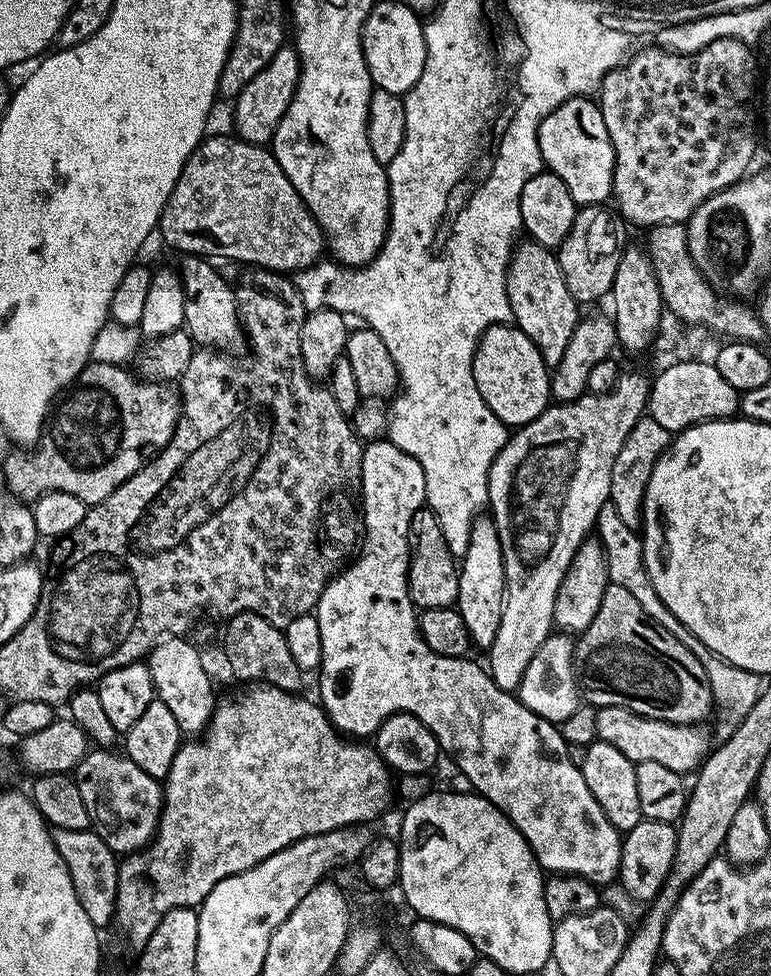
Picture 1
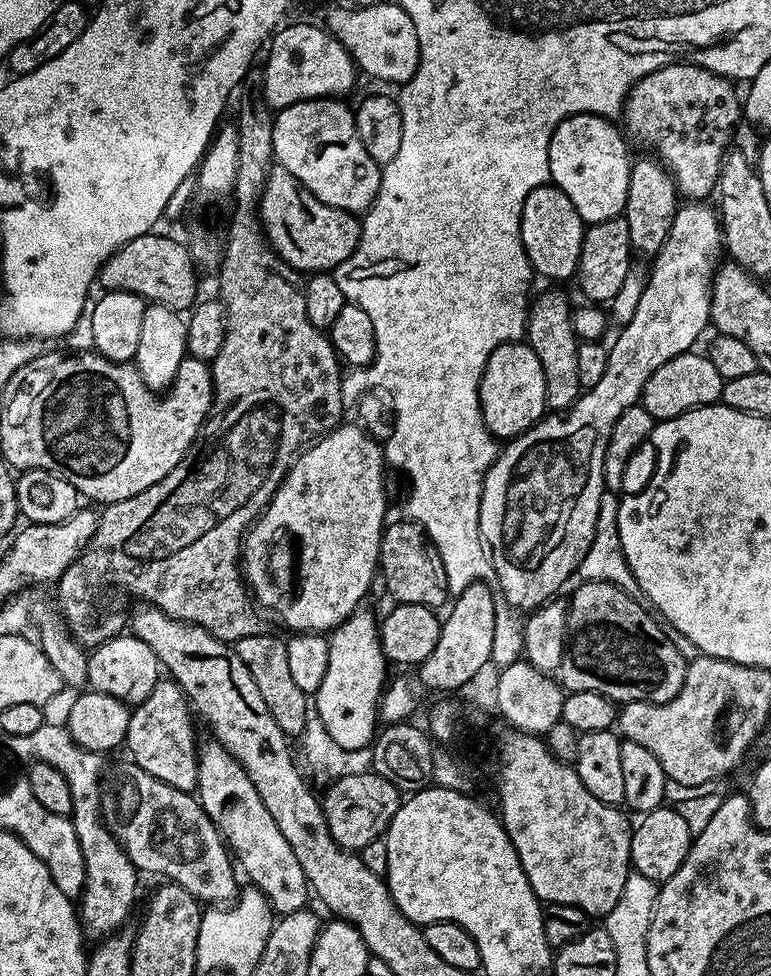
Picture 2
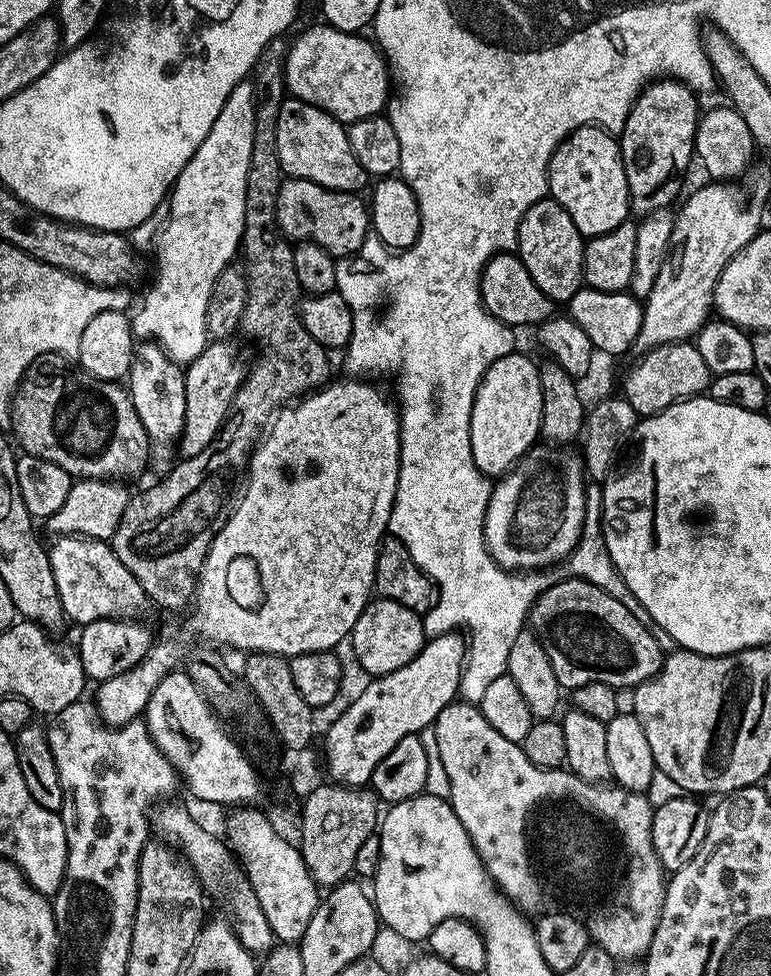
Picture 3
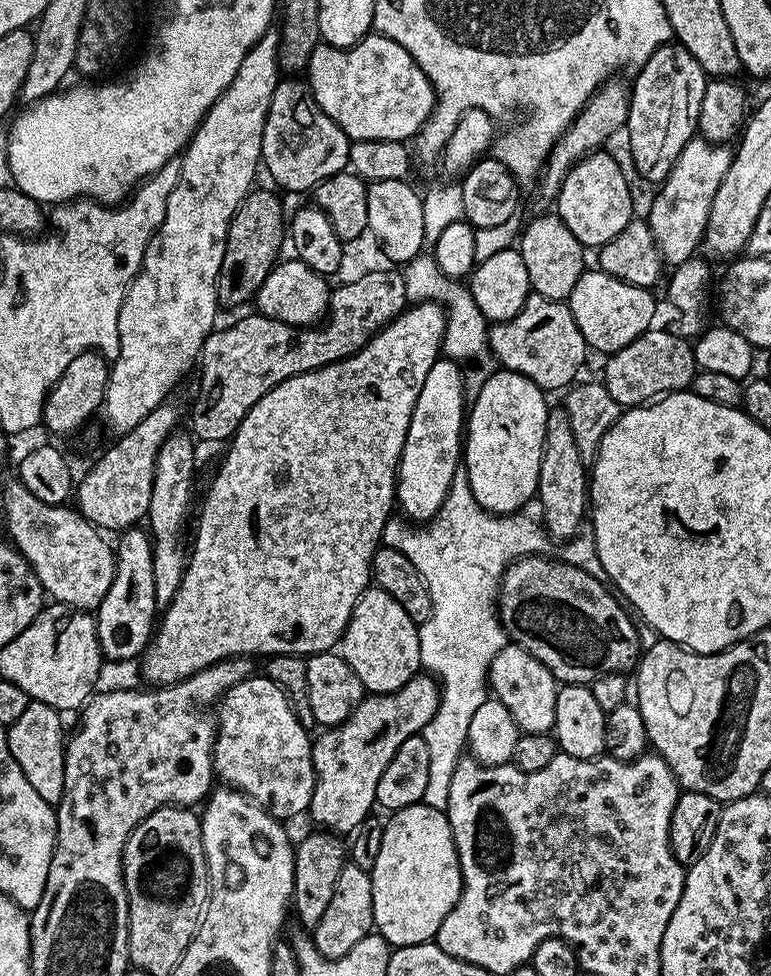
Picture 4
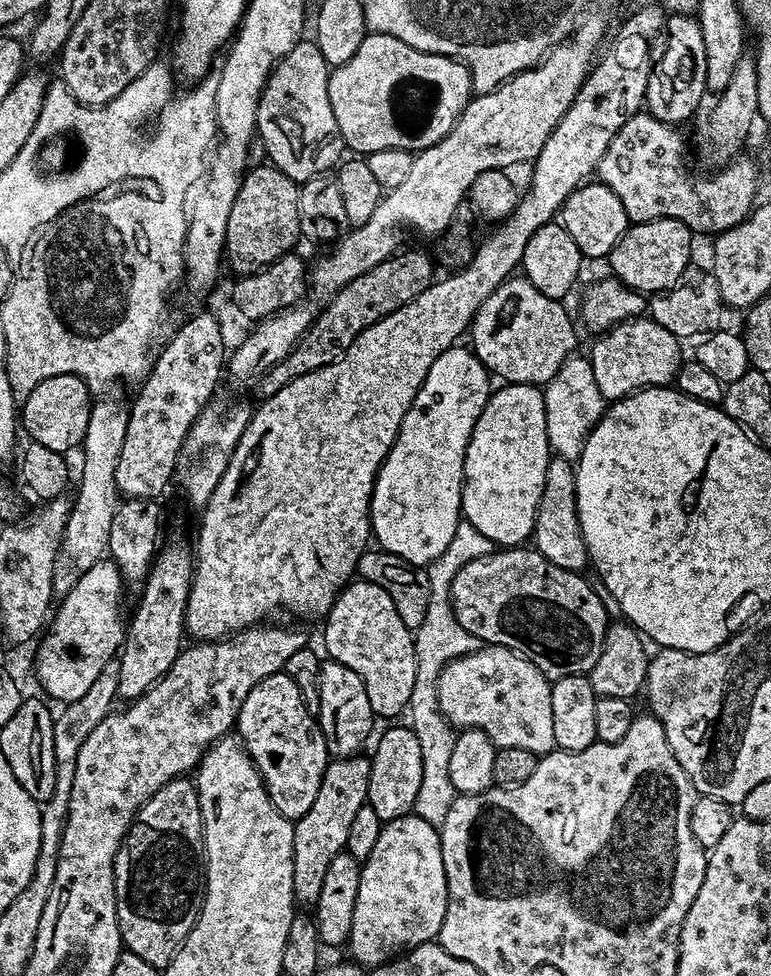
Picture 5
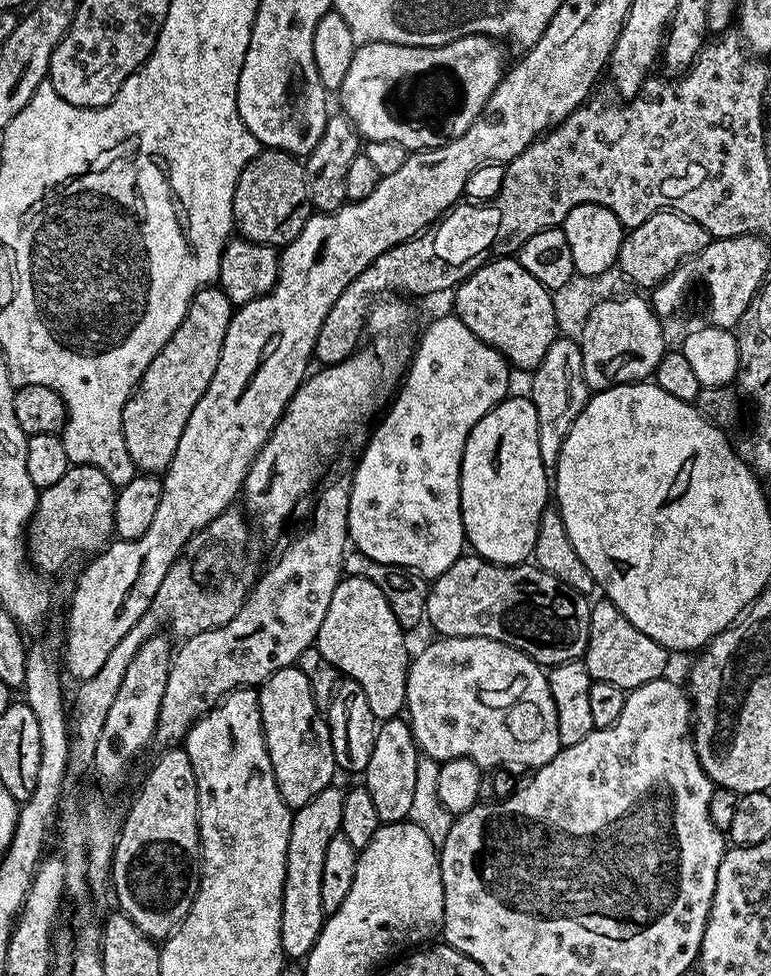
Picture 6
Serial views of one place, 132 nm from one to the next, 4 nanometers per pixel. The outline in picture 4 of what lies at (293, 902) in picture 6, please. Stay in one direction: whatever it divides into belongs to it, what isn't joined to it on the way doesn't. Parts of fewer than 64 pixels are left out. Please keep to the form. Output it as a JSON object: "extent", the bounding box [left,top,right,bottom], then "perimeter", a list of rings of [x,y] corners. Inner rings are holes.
{"extent":[307,674,440,834],"perimeter":[[[417,674],[406,681],[396,692],[382,692],[365,695],[360,704],[342,723],[335,728],[324,728],[321,736],[312,741],[312,765],[316,775],[316,785],[307,815],[325,832],[333,834],[351,834],[362,821],[369,819],[371,808],[376,804],[378,778],[386,770],[394,750],[406,742],[406,738],[423,733],[424,727],[434,718],[440,704],[440,685],[428,674]]]}

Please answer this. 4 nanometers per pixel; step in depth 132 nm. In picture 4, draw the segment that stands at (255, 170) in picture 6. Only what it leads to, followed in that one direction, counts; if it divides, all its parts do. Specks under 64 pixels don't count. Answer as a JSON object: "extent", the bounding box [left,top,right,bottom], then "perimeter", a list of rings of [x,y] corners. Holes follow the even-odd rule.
{"extent":[216,188,286,309],"perimeter":[[[259,188],[240,203],[226,234],[226,254],[222,254],[222,270],[218,270],[216,283],[216,302],[221,309],[236,308],[247,300],[249,303],[276,267],[280,247],[286,244],[286,212],[284,216],[284,208],[274,193]]]}

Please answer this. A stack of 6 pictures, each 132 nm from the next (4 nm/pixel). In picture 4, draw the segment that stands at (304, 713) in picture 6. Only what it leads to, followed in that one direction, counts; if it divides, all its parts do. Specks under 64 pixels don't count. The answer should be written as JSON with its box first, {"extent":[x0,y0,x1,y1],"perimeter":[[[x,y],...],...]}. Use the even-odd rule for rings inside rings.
{"extent":[212,674,316,822],"perimeter":[[[253,674],[248,676],[242,682],[238,682],[238,686],[234,686],[223,696],[218,704],[218,723],[216,726],[216,741],[212,747],[212,771],[217,781],[223,782],[227,787],[236,789],[237,792],[243,792],[245,797],[253,800],[256,805],[268,810],[269,816],[276,817],[277,821],[288,822],[291,816],[304,816],[308,811],[312,795],[314,794],[314,786],[316,785],[316,775],[314,774],[314,766],[312,765],[312,741],[313,737],[308,736],[309,729],[302,723],[298,722],[298,718],[294,714],[294,710],[290,706],[290,702],[286,698],[286,694],[275,682],[267,676],[267,674]]]}

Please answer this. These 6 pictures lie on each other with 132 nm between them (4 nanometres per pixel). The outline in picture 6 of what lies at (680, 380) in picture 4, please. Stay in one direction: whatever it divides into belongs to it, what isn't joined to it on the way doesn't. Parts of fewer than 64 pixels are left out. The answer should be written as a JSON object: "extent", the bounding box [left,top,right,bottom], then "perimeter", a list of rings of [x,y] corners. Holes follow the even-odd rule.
{"extent":[580,296,664,392],"perimeter":[[[620,296],[598,302],[586,318],[580,337],[582,350],[582,374],[586,378],[586,386],[592,392],[601,392],[619,384],[644,382],[655,373],[658,362],[664,356],[664,328],[661,317],[652,309],[651,303],[640,296]]]}

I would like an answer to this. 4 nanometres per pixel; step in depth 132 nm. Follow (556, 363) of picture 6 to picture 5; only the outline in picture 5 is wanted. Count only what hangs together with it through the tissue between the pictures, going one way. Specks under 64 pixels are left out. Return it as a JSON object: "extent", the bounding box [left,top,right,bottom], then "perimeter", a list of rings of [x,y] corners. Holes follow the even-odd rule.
{"extent":[543,354,606,462],"perimeter":[[[573,354],[568,357],[568,361],[550,378],[550,382],[543,385],[544,405],[546,406],[546,438],[549,449],[563,460],[573,462],[580,459],[582,450],[586,446],[586,438],[594,430],[594,426],[604,417],[606,411],[606,401],[602,390],[598,390],[598,381],[594,378],[594,366],[587,355]]]}

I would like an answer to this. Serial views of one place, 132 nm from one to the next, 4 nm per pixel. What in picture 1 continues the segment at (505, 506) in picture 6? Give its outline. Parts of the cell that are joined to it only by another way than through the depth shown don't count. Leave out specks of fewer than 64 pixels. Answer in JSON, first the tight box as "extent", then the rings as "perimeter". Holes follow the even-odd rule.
{"extent":[472,323,549,426],"perimeter":[[[511,323],[495,324],[482,333],[472,359],[472,369],[474,382],[478,382],[478,394],[482,394],[486,406],[494,410],[503,424],[523,426],[549,407],[549,365],[545,364],[542,354],[538,354],[538,346]]]}

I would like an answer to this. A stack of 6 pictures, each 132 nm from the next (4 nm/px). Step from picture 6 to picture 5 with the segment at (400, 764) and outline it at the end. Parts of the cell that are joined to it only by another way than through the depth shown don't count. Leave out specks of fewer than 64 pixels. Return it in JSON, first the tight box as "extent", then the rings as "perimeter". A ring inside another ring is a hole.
{"extent":[368,726,422,822],"perimeter":[[[410,726],[388,728],[380,736],[376,749],[370,752],[372,769],[368,779],[368,802],[382,822],[402,818],[412,812],[414,798],[422,787],[422,749],[418,734]]]}

